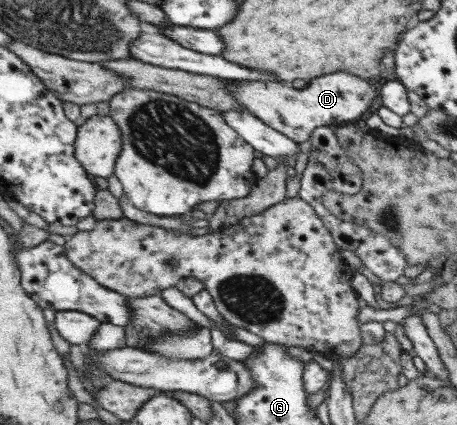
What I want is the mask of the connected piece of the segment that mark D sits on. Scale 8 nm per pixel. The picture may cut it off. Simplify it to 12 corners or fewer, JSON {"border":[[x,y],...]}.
{"border":[[320,76],[303,89],[233,81],[231,95],[294,142],[362,116],[370,78]]}

